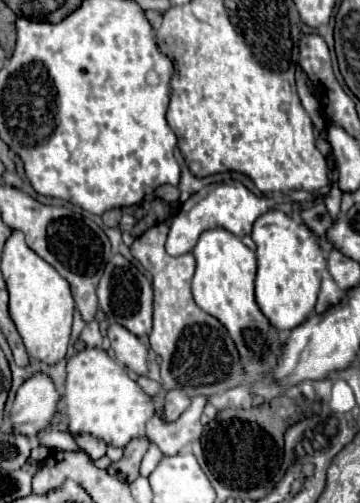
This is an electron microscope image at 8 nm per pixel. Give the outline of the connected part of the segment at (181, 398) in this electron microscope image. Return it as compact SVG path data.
M183 389L169 391L165 397L165 421L175 421L189 405L191 397Z

